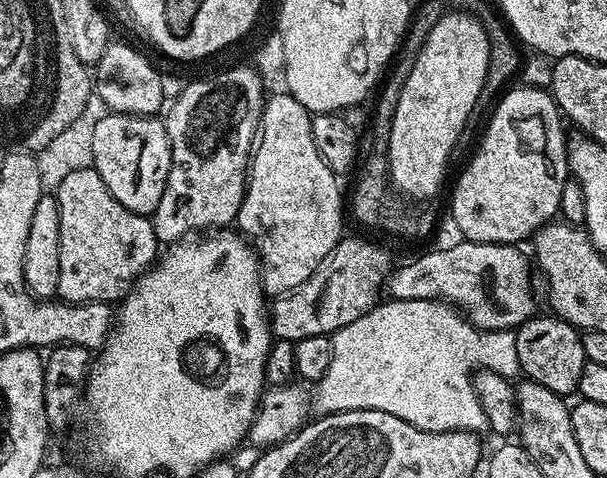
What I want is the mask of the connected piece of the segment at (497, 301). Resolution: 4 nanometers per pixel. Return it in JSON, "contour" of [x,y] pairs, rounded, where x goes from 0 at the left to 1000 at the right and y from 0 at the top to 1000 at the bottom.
{"contour":[[[756,502],[756,513],[748,513],[743,521],[715,521],[710,529],[695,529],[684,546],[675,546],[671,554],[644,561],[643,575],[636,584],[633,598],[634,611],[641,615],[651,630],[671,630],[672,626],[705,626],[707,630],[733,630],[736,638],[748,640],[750,646],[759,651],[768,669],[783,680],[786,688],[837,688],[845,690],[855,680],[862,680],[865,672],[881,661],[880,646],[880,605],[873,598],[873,563],[876,571],[876,546],[871,536],[867,538],[858,529],[853,513],[819,513],[817,508],[791,508],[789,504]]]}

